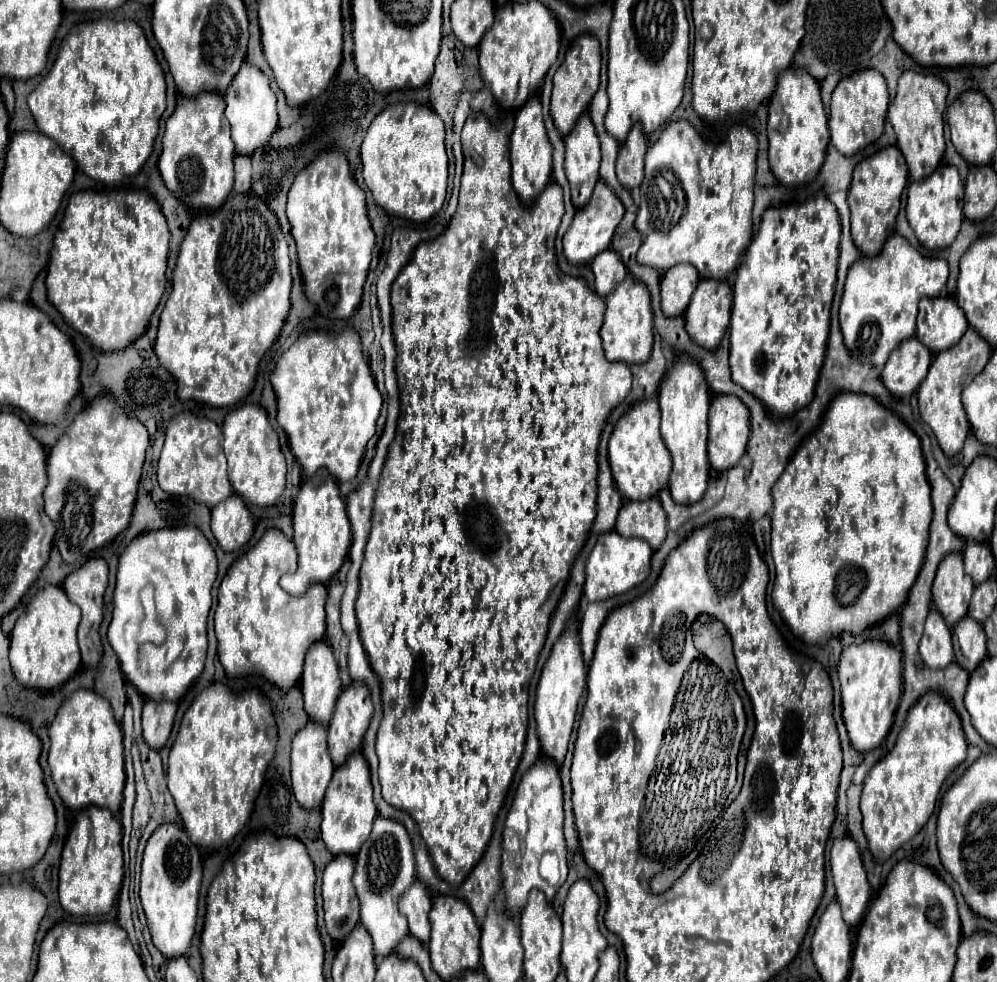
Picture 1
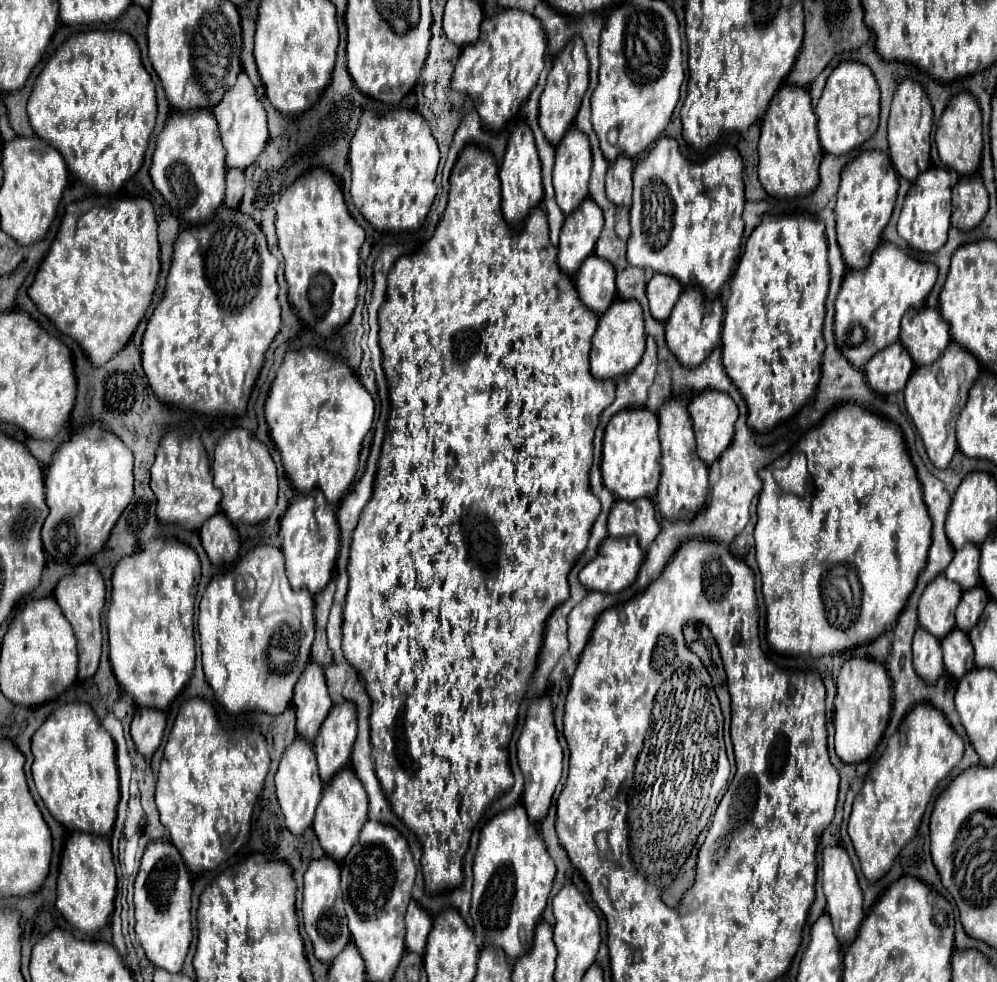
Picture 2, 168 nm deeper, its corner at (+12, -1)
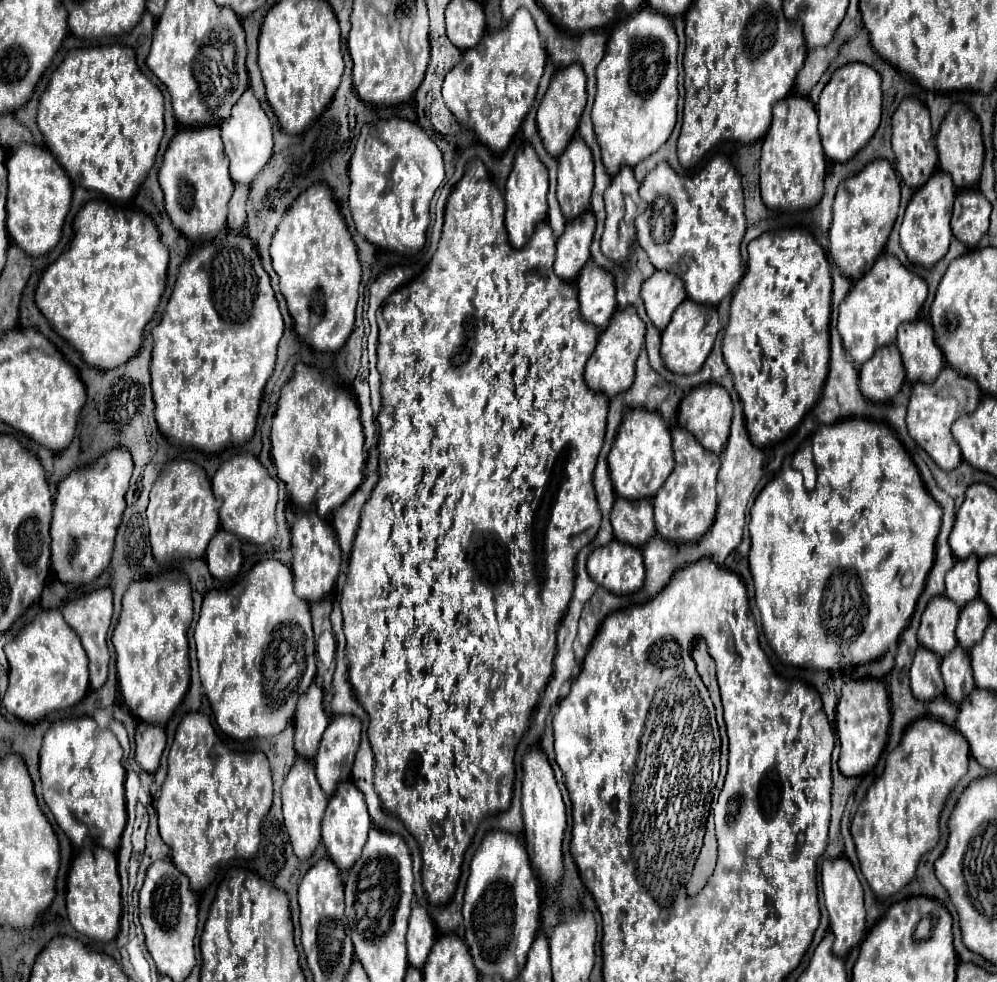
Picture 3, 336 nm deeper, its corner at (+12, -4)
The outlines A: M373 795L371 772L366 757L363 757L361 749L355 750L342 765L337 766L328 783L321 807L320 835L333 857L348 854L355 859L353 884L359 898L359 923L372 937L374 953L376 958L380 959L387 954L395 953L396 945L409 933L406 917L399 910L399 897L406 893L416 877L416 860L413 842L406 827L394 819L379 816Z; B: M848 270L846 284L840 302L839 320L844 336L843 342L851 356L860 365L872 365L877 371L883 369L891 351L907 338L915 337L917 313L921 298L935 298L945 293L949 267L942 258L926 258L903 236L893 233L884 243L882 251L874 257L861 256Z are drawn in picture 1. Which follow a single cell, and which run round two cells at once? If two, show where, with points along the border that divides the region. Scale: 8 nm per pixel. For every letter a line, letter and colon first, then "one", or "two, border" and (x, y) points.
A: two, border (378, 815), (373, 820), (372, 827), (354, 858)
B: one

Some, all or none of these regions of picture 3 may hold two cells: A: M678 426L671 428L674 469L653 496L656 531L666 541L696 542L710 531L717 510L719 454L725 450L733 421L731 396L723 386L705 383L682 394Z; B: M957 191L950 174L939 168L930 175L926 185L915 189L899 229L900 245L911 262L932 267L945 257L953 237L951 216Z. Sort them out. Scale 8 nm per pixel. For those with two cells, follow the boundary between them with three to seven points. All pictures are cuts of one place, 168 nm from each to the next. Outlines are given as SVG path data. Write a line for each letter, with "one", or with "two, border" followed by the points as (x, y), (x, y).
A: two, border (678, 426), (684, 427), (704, 448), (718, 454)
B: one

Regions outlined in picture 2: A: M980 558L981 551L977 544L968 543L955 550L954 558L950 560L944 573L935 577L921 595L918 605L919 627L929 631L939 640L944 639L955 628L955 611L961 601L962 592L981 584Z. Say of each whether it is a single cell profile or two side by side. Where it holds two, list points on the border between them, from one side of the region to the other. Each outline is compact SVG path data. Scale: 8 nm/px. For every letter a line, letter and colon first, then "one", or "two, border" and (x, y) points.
A: two, border (943, 573), (947, 578), (955, 582), (962, 591)

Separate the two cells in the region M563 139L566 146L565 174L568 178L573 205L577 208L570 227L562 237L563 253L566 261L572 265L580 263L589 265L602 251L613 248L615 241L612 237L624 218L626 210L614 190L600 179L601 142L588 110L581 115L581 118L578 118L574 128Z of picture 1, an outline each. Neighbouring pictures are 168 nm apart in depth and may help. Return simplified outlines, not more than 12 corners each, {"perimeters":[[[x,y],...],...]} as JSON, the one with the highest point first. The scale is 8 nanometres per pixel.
{"perimeters":[[[588,110],[563,139],[571,199],[600,179],[601,142]],[[599,179],[562,237],[566,261],[589,265],[613,248],[625,213]]]}

